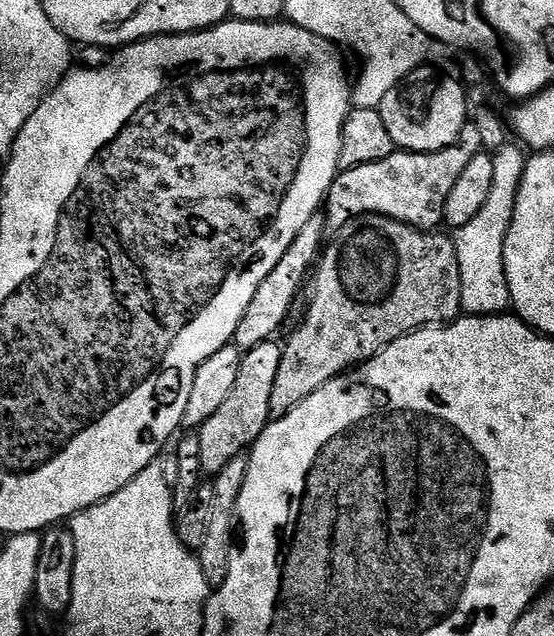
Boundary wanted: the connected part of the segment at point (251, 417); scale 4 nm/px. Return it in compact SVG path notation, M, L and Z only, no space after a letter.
M276 340L259 343L259 347L251 347L241 354L239 363L239 376L235 379L235 387L231 395L220 405L219 411L203 423L197 438L199 439L202 470L206 474L215 475L231 459L242 456L246 451L252 450L253 444L263 435L269 426L269 404L271 391L275 388L275 375L279 375L279 363L283 360L283 348Z

